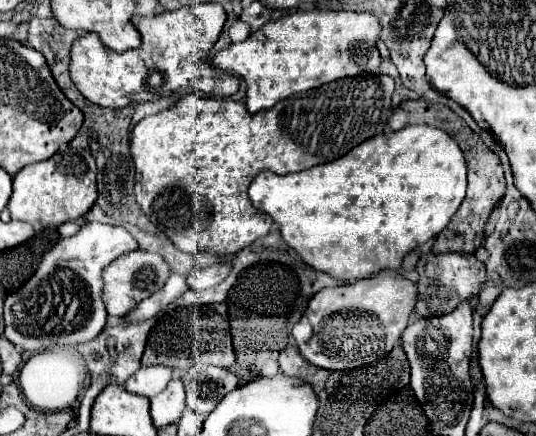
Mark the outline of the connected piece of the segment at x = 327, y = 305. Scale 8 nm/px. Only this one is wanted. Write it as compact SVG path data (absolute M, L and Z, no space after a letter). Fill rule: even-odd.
M381 271L353 285L327 287L315 293L301 319L293 327L293 339L301 355L315 367L347 371L365 367L385 357L399 341L415 309L417 287L397 271Z

